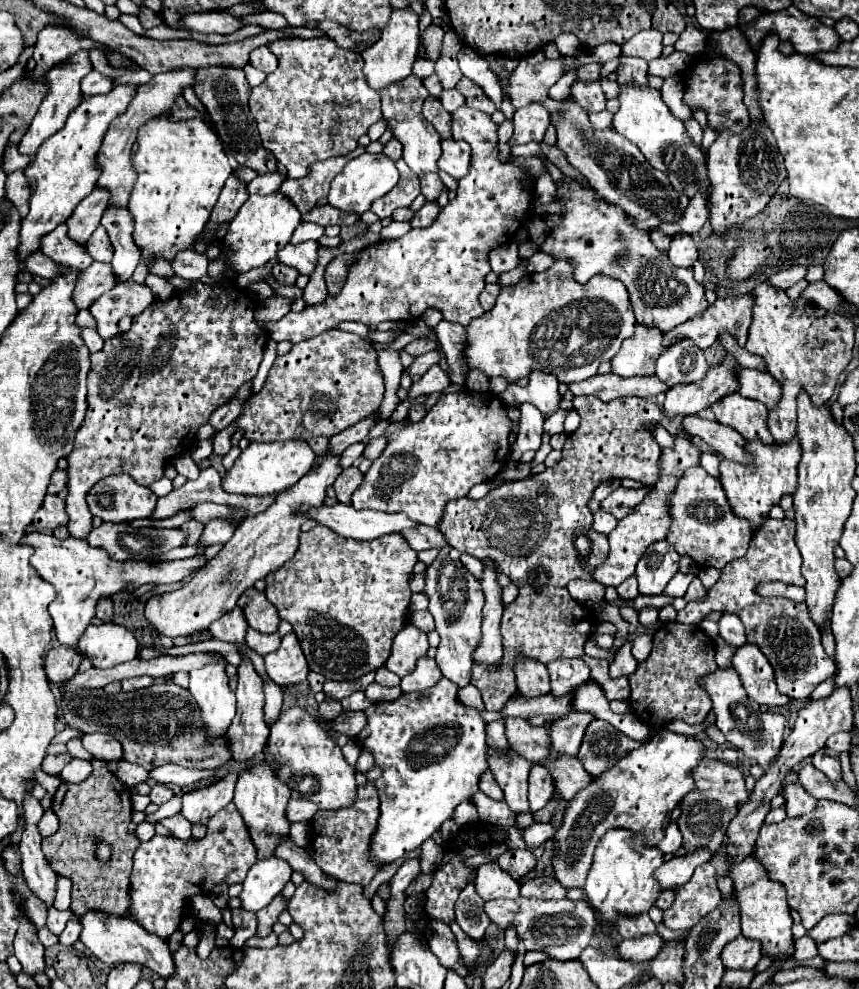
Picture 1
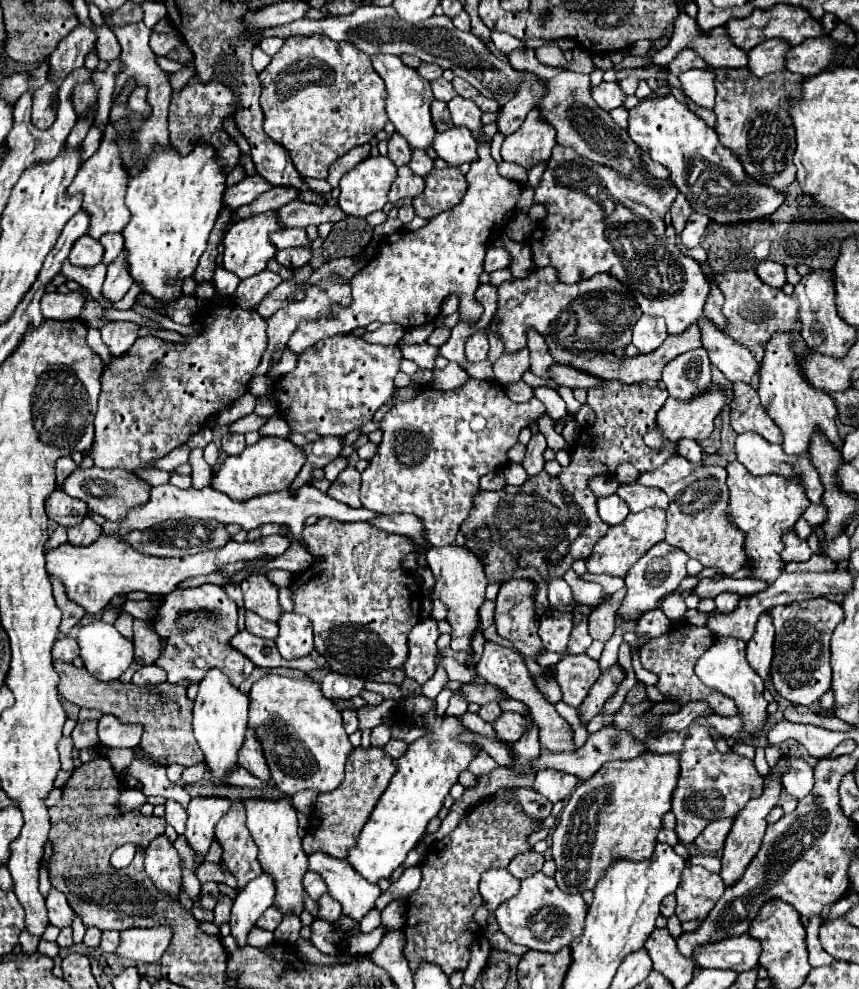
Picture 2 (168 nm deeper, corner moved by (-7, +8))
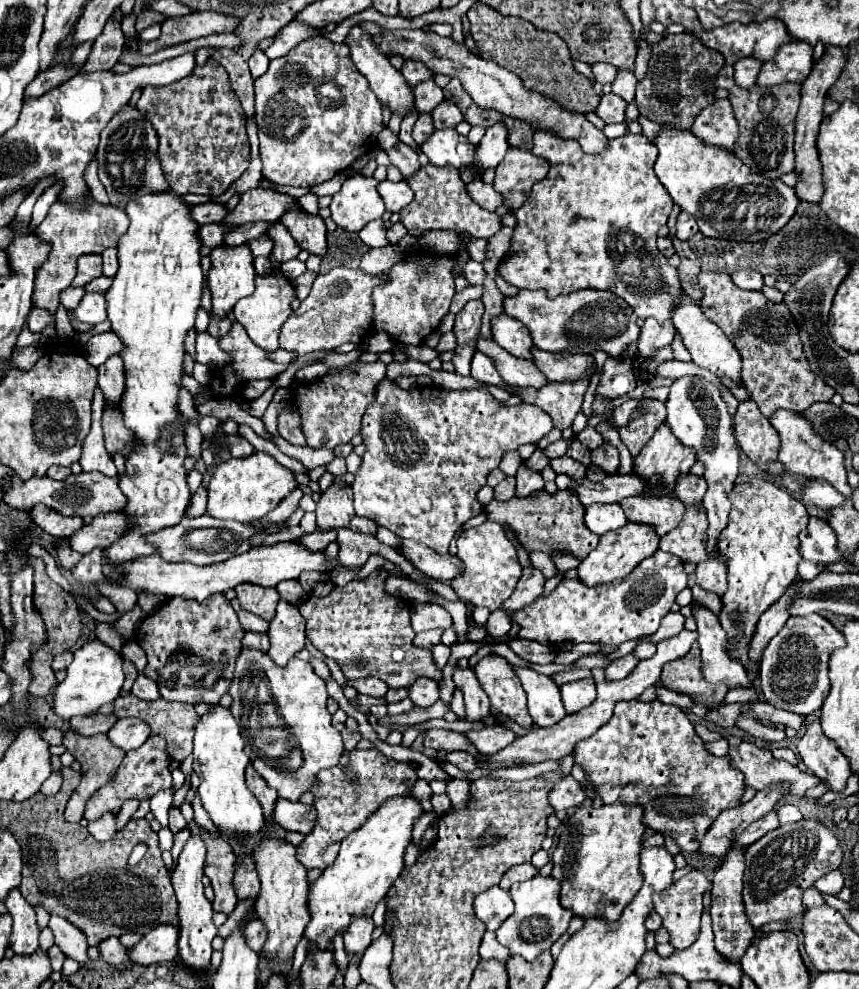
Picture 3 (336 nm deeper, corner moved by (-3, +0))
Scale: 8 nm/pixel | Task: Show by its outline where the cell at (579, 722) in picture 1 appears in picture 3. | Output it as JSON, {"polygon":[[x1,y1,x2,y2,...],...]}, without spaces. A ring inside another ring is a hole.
{"polygon":[[623,656,619,660,613,660,607,668,605,668,605,678,609,680,617,680,617,678,625,678,635,666,637,666,637,658,635,656]]}

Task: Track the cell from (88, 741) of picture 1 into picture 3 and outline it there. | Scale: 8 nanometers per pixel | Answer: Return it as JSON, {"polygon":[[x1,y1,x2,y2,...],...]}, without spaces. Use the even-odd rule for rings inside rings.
{"polygon":[[119,718,107,732,107,738,117,748,129,752,133,748,139,748,149,738,149,732,149,726,137,718]]}

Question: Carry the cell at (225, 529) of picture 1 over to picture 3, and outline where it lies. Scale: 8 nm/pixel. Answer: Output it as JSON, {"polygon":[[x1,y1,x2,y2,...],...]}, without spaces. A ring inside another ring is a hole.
{"polygon":[[316,530,313,533,307,534,302,537,298,542,306,546,311,551,324,550,331,542,337,540,337,534,335,531,319,531]]}

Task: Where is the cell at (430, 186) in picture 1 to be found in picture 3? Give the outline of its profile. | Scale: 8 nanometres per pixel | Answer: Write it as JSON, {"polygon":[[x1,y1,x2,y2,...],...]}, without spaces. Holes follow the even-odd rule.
{"polygon":[[397,142,387,154,389,154,389,158,391,158,391,164,401,170,403,178,413,176,413,174,421,168,417,152,415,152,413,148,409,148,407,144,403,144,403,142]]}

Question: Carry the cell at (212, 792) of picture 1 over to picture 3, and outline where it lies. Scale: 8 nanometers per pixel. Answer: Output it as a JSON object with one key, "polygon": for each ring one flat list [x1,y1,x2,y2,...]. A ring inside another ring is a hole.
{"polygon":[[191,836,185,844,185,848,179,854,179,862,175,872,171,874,171,882,177,894,177,902,179,902,179,922,181,922,181,936,179,936,179,956,181,960,197,970,203,970,209,960,211,960,211,940,217,934,217,928,213,924,213,906,211,902,205,898,203,894,203,866,205,866,205,842,201,842,201,838]]}

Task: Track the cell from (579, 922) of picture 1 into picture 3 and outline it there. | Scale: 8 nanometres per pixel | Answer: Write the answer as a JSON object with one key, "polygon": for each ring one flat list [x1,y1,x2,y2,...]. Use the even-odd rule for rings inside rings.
{"polygon":[[535,876,531,880,519,882,517,886,511,888,511,896,515,902,515,912,501,924,501,928,497,930,497,938,503,946,511,950,511,954,519,954,525,960,533,962,541,954,541,950,551,948,553,942,565,934,573,918,573,912,561,906,559,884,553,878]]}

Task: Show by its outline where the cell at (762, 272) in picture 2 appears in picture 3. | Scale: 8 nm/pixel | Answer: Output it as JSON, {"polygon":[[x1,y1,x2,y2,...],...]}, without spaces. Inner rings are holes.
{"polygon":[[739,270,739,272,733,272,731,276,733,276,733,282,745,290,761,290,765,286,763,274,757,270]]}

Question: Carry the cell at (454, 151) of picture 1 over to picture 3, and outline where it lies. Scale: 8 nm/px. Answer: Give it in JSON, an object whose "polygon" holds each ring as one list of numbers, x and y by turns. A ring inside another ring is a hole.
{"polygon":[[453,128,435,130,433,136,421,146,421,150,431,164,455,168,467,166,475,154,475,146]]}

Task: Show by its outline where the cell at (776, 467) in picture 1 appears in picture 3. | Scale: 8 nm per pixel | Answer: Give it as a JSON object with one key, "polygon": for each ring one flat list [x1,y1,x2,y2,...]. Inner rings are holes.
{"polygon":[[771,482,759,484,737,484,729,492,731,512,725,530,721,530,719,550,729,558,727,564,727,592,723,594,723,610,719,614,719,622,725,628,731,644,731,652,735,658,741,658,751,680,757,674,759,666,753,666,747,658,749,642,755,632,755,624,759,616,775,604,781,594,789,588,789,584,797,578,797,564,801,560,799,552,799,532,807,526,809,514,801,500,795,500,791,494,777,494,777,486],[731,610,741,610,741,632,743,638,737,636,737,626,729,620]]}

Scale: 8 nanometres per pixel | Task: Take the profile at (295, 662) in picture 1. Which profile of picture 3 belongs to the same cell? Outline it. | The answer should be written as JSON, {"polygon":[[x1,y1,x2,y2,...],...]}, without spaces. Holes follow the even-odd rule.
{"polygon":[[279,600,277,614,269,624,269,656,277,666,285,666,299,650,305,648,305,620,297,606]]}

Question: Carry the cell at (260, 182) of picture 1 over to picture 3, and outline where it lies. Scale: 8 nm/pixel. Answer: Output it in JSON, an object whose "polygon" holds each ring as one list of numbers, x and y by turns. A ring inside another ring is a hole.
{"polygon":[[207,202,207,204,197,204,191,210,191,216,199,224,211,224,211,222,221,222,229,214,225,204,217,202]]}

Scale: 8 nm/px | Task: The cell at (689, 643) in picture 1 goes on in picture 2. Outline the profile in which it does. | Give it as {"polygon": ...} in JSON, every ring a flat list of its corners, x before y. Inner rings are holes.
{"polygon":[[675,626,671,632,659,636,659,638,653,638,651,642,647,642,641,652,639,652,639,658,641,658,641,664,645,670,651,670,659,676,659,682,657,682,657,688,663,692,663,694,669,694,671,698,675,698,679,704,687,704,689,700,707,700,713,710,721,716,735,716,737,714,737,704,727,698,725,694,713,690,713,688,707,688,699,678,697,674,693,672,695,668,695,662,701,658,701,654,705,650,709,650,709,646,713,644,715,636,711,634,711,630,707,626]]}

